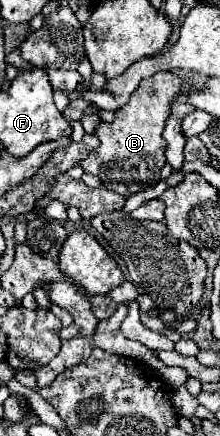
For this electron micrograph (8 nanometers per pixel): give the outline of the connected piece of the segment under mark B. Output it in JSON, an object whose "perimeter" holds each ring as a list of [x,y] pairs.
{"perimeter":[[[159,71],[133,91],[129,101],[115,113],[115,119],[101,123],[97,129],[99,147],[89,153],[81,167],[85,173],[101,175],[105,189],[113,189],[121,195],[141,193],[159,181],[159,173],[165,165],[165,121],[171,115],[171,103],[181,93],[183,79],[175,73]]]}

